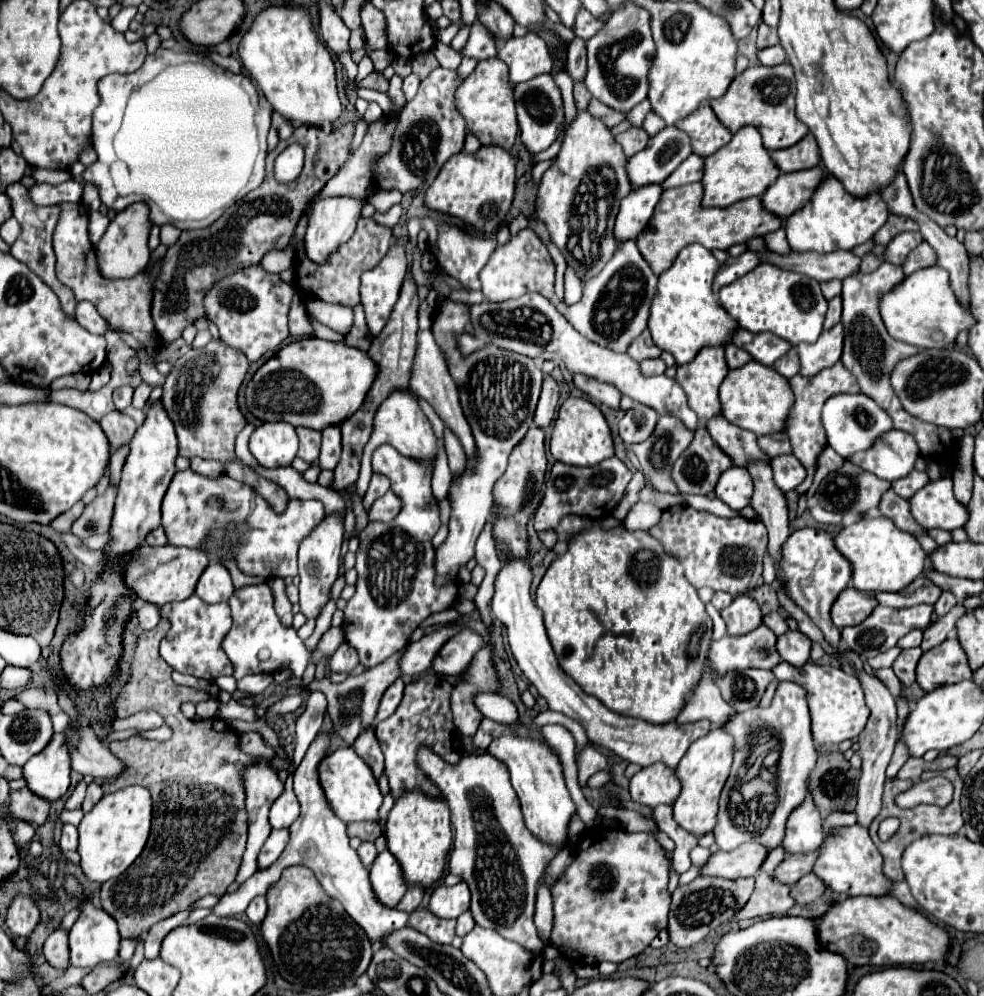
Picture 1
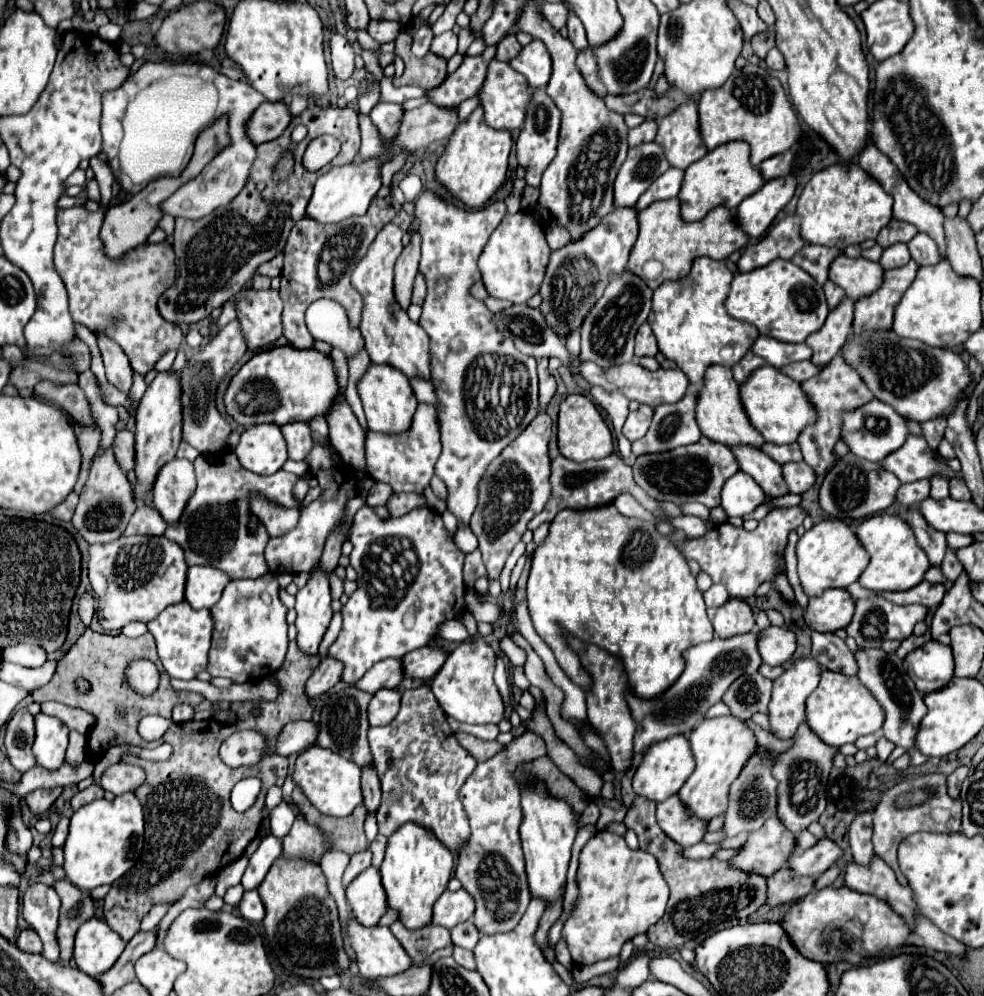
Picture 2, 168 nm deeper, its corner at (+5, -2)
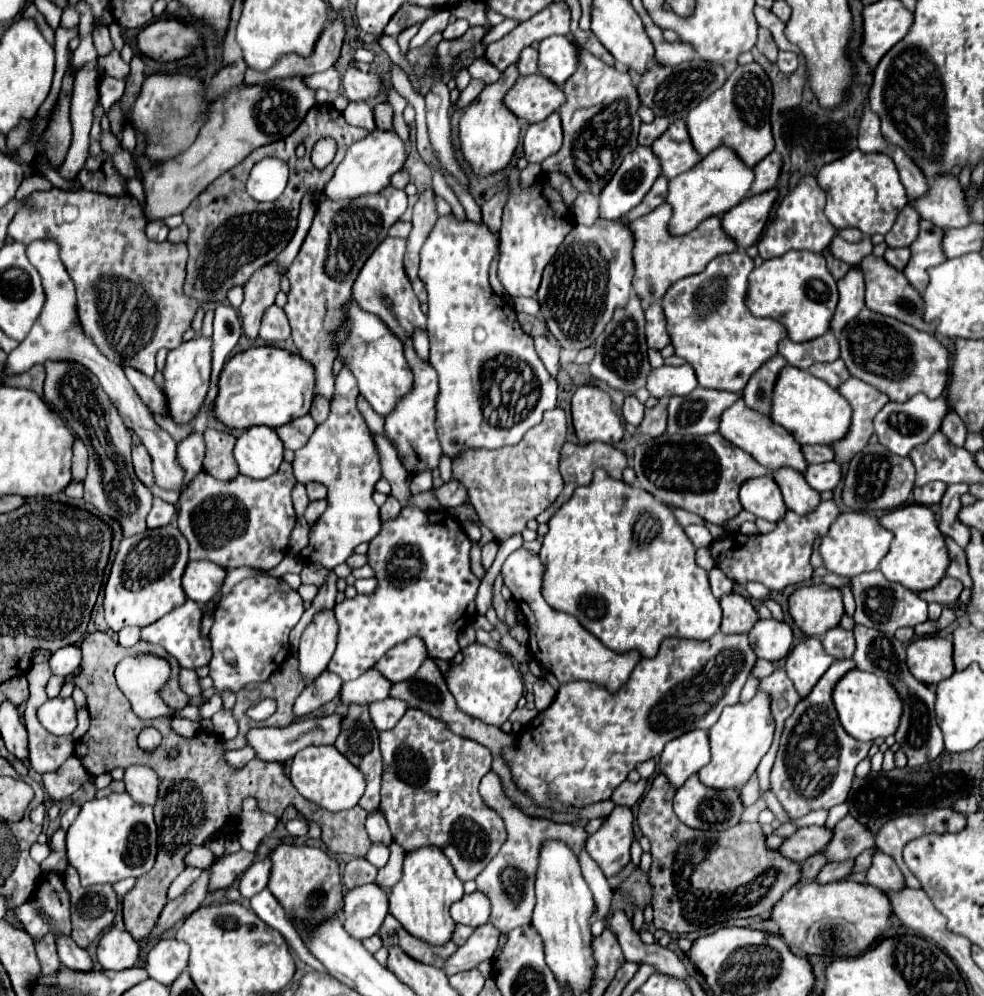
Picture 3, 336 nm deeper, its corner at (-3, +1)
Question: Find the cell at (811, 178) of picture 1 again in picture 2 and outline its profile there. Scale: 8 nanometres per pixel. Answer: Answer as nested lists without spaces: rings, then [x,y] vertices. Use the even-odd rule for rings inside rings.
[[[794,175],[778,177],[778,179],[766,181],[760,187],[760,191],[756,191],[748,199],[744,199],[740,203],[740,207],[736,209],[736,219],[740,221],[744,231],[752,239],[762,237],[768,231],[768,227],[772,225],[772,221],[776,219],[776,215],[794,197],[796,187],[798,187],[798,183],[794,179]]]

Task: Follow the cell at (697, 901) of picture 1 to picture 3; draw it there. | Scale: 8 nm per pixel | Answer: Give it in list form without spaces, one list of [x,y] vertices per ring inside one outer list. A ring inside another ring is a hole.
[[[658,774],[650,786],[650,790],[646,792],[646,796],[642,798],[640,802],[640,810],[638,810],[638,824],[640,824],[640,830],[642,834],[650,840],[650,846],[652,846],[652,870],[650,870],[650,886],[652,886],[652,906],[654,906],[654,926],[658,930],[666,930],[670,934],[688,934],[688,932],[696,932],[696,930],[702,930],[702,928],[708,928],[708,926],[714,926],[714,924],[720,924],[720,922],[726,922],[730,918],[748,918],[748,916],[760,916],[764,912],[770,912],[772,910],[772,904],[776,904],[776,900],[780,900],[780,896],[790,888],[794,886],[798,880],[800,880],[800,870],[802,870],[802,864],[800,862],[794,862],[794,860],[788,860],[784,858],[778,850],[770,850],[766,846],[766,836],[760,828],[758,822],[740,822],[738,826],[734,828],[728,828],[728,830],[722,830],[722,832],[712,832],[712,830],[696,830],[696,828],[688,828],[686,824],[682,824],[680,820],[676,820],[676,814],[672,810],[672,798],[676,794],[676,786],[672,786],[668,782],[666,776]]]

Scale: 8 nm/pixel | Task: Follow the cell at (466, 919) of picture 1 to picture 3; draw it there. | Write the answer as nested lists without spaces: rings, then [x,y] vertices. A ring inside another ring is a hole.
[[[490,922],[478,926],[474,930],[474,934],[468,938],[468,942],[464,946],[460,946],[454,956],[448,958],[444,972],[448,976],[452,976],[456,972],[476,968],[484,960],[492,960],[496,948],[498,948],[500,934],[502,932],[498,928],[494,928]]]

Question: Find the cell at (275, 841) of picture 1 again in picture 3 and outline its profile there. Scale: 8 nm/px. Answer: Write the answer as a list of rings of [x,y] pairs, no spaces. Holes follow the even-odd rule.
[[[258,860],[254,862],[240,878],[240,884],[238,884],[238,890],[242,894],[242,898],[252,898],[254,894],[262,892],[268,884],[268,876],[270,876],[270,860]]]

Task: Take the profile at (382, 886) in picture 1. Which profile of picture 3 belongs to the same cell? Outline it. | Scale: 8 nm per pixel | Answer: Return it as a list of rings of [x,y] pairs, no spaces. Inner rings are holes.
[[[366,884],[344,894],[344,930],[356,940],[374,936],[386,914],[388,894],[378,884]]]

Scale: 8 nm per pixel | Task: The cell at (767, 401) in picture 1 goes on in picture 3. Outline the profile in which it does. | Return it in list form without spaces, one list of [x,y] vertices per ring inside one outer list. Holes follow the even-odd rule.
[[[786,366],[774,388],[772,396],[772,420],[784,426],[800,444],[834,444],[848,434],[852,422],[852,408],[848,400],[824,380],[812,376],[806,370]]]

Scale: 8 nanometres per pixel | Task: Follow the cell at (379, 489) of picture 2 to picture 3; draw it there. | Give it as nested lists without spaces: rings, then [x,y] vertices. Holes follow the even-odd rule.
[[[390,496],[388,500],[386,500],[386,504],[380,508],[380,516],[382,516],[382,520],[392,520],[392,518],[396,518],[398,514],[400,514],[400,502],[394,498],[394,496]]]

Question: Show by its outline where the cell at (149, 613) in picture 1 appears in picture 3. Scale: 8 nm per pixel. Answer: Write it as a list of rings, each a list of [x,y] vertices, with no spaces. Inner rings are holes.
[[[124,628],[124,630],[118,634],[118,642],[120,642],[120,646],[124,646],[124,648],[134,646],[138,640],[140,640],[140,628]]]

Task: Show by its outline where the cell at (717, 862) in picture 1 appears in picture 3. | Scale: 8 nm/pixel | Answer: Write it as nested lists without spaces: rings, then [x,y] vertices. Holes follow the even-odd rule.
[[[826,826],[800,828],[794,836],[786,838],[786,842],[780,846],[780,852],[784,852],[784,856],[788,856],[790,860],[804,862],[812,854],[826,848],[824,844],[828,844],[828,840],[832,840],[832,834],[834,832]]]

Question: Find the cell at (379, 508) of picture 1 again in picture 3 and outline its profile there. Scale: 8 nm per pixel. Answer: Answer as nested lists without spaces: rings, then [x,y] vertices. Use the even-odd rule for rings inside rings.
[[[450,482],[450,484],[444,484],[444,486],[436,488],[436,498],[446,508],[456,508],[456,506],[462,506],[468,500],[468,492],[462,484]]]

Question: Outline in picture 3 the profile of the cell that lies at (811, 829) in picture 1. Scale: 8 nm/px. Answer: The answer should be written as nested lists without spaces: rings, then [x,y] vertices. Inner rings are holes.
[[[852,658],[834,660],[812,692],[796,704],[794,712],[784,722],[780,748],[770,772],[770,790],[792,820],[818,808],[830,810],[832,806],[844,802],[848,798],[856,766],[868,756],[868,750],[874,744],[848,736],[848,732],[840,726],[838,712],[832,702],[834,686],[854,668],[856,662]]]

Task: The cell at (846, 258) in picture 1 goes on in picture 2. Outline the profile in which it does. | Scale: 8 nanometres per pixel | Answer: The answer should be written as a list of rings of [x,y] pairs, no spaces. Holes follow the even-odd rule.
[[[840,253],[828,271],[828,279],[832,283],[838,283],[848,299],[860,299],[860,295],[868,295],[868,291],[876,291],[880,285],[880,275],[884,269],[880,263],[870,259],[850,259],[844,253]]]

